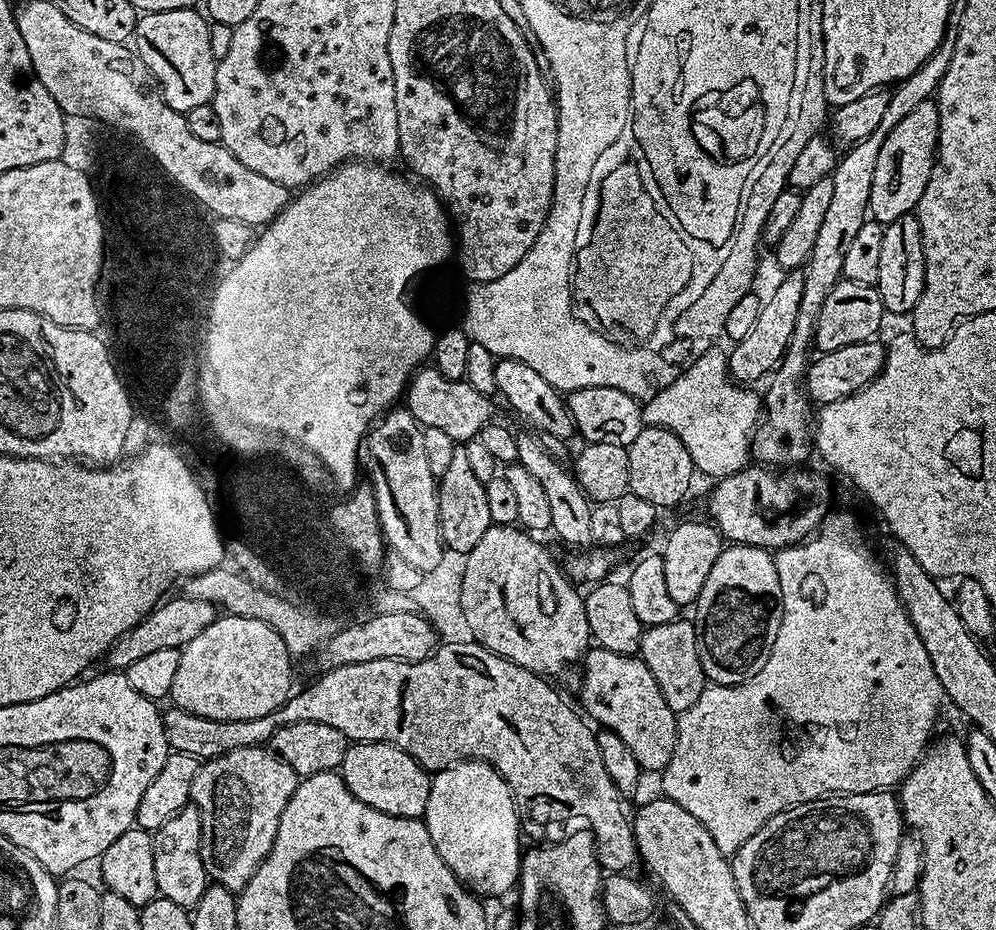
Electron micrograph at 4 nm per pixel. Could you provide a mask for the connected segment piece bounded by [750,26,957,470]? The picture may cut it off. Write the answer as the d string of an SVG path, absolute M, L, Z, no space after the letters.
M949 27L944 32L943 40L939 42L938 49L930 58L921 61L921 64L913 72L891 91L892 96L886 111L882 114L882 119L878 122L878 127L873 134L860 140L847 149L841 158L837 161L836 169L831 174L834 182L834 191L831 196L830 207L826 213L826 218L822 221L822 227L818 229L818 239L814 241L814 250L807 264L802 269L804 285L802 286L802 302L798 306L798 322L794 322L794 334L790 334L790 342L787 350L784 351L784 357L780 359L770 379L767 381L768 393L762 396L762 419L756 425L754 433L751 435L750 456L757 465L767 466L773 470L788 470L793 466L800 466L808 455L814 452L814 408L810 403L807 391L804 389L804 373L808 371L810 355L814 348L814 337L816 335L816 323L818 314L822 312L822 302L826 302L826 294L834 290L834 286L840 283L842 279L842 261L846 258L846 249L850 246L850 241L858 235L858 230L864 225L870 209L870 186L874 186L874 169L878 162L878 153L882 148L882 143L890 134L890 130L902 122L907 114L919 103L931 99L938 90L939 82L946 74L949 68L950 59L953 58L954 46L957 44L957 27Z

